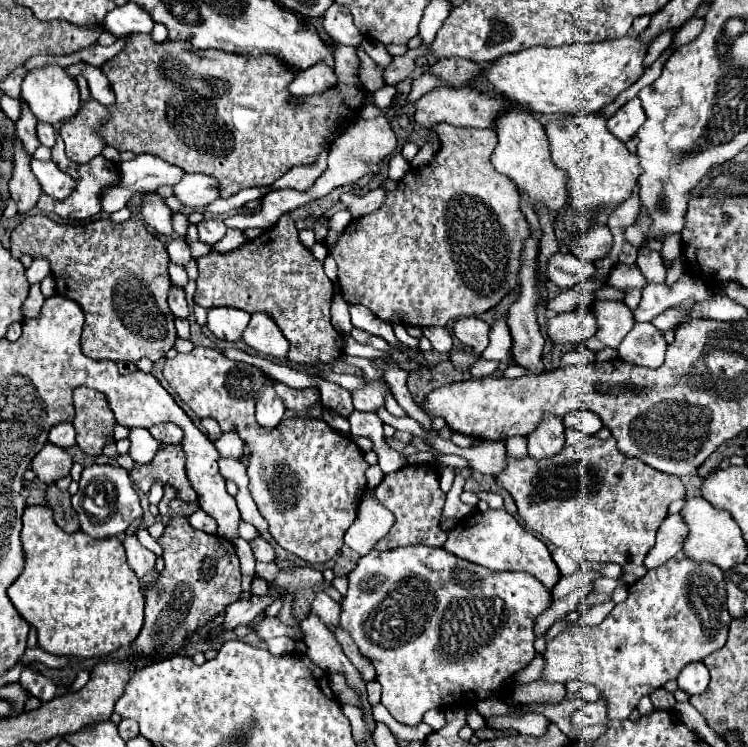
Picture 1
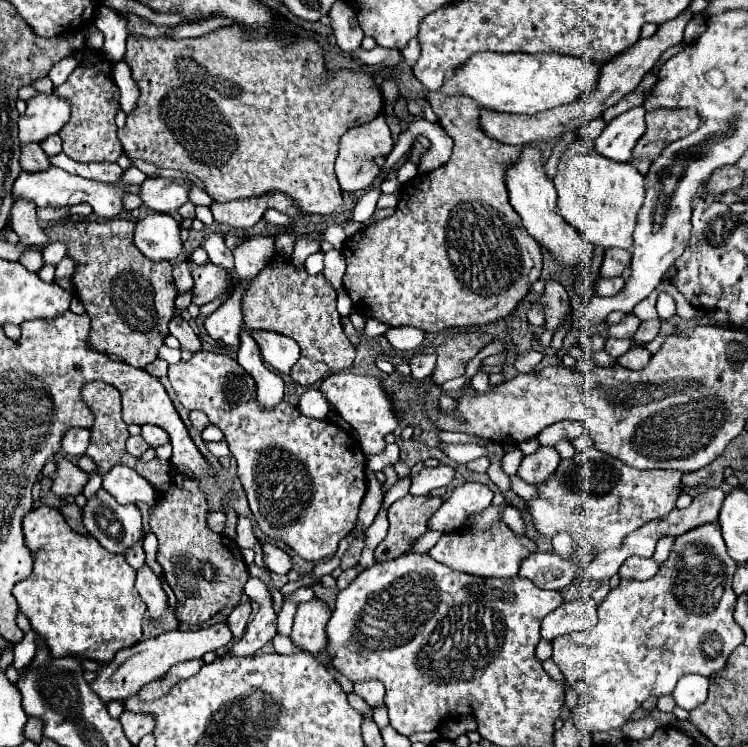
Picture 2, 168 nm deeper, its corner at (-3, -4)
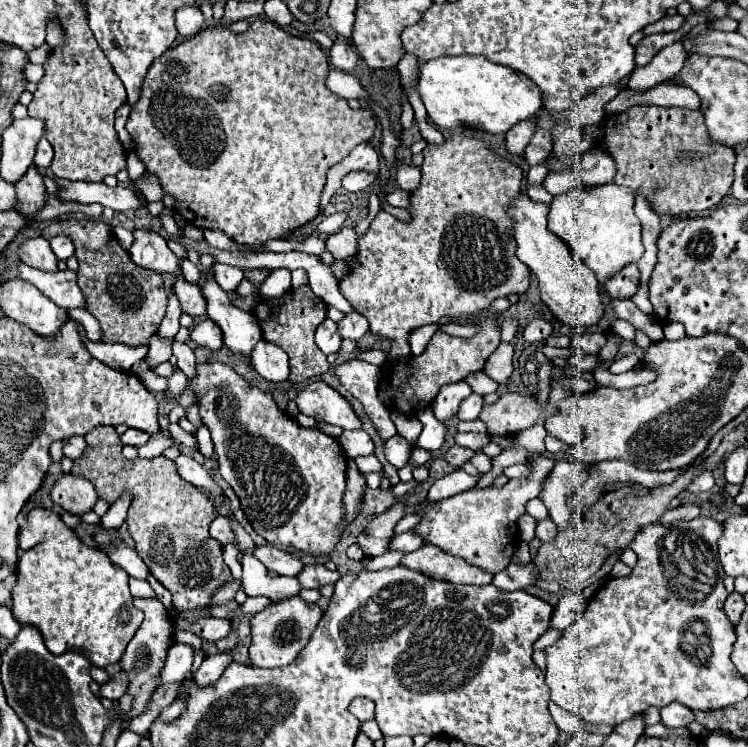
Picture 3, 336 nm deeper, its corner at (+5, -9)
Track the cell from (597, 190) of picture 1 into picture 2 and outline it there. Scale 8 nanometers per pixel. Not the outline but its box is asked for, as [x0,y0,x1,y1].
[553,138,645,248]

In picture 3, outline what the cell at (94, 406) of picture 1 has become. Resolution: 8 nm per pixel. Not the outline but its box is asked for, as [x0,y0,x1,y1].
[73,425,231,613]

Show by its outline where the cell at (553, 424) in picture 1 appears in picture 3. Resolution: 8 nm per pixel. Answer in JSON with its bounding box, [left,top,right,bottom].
[413,457,553,575]

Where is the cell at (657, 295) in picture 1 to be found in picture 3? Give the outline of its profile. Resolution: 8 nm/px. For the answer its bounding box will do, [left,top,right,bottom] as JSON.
[573,333,605,355]

